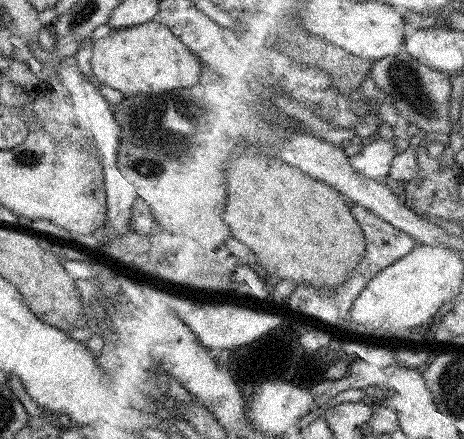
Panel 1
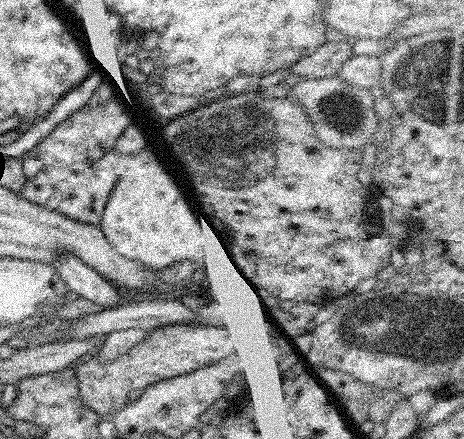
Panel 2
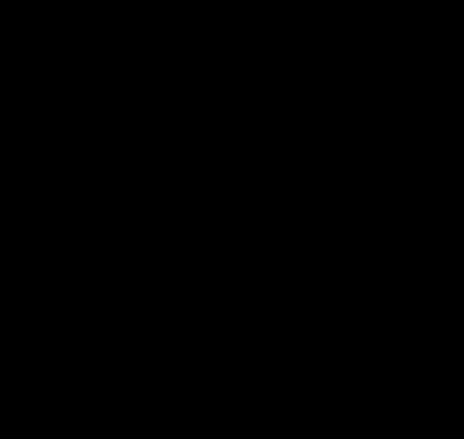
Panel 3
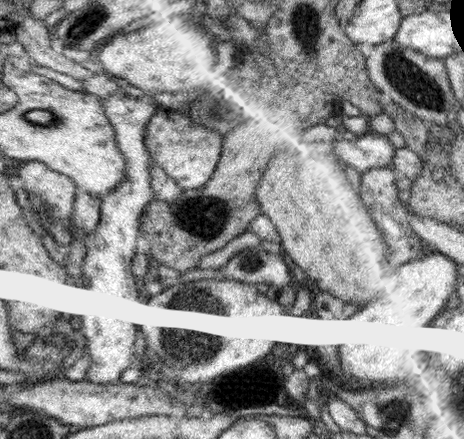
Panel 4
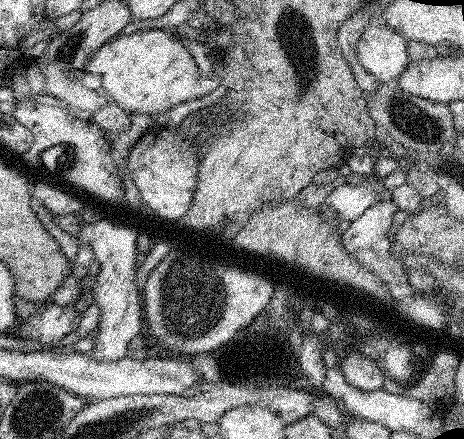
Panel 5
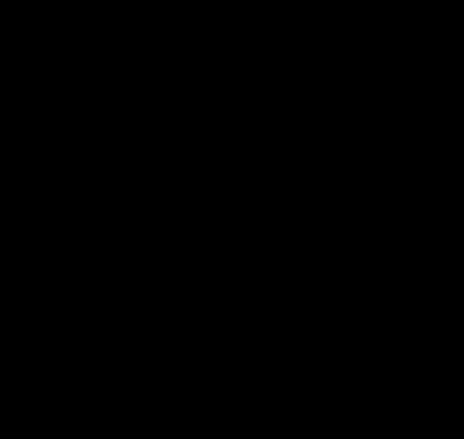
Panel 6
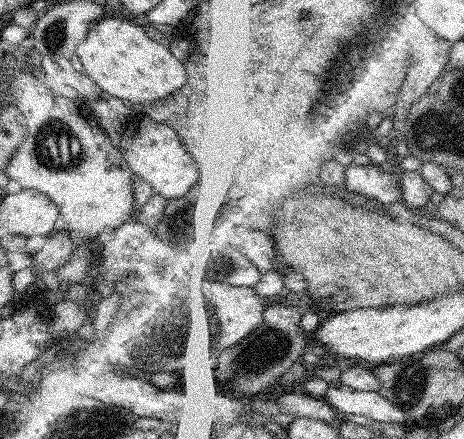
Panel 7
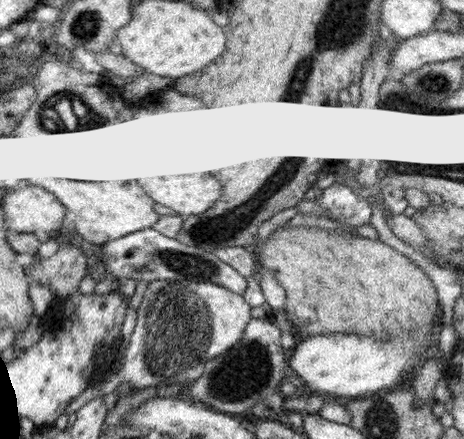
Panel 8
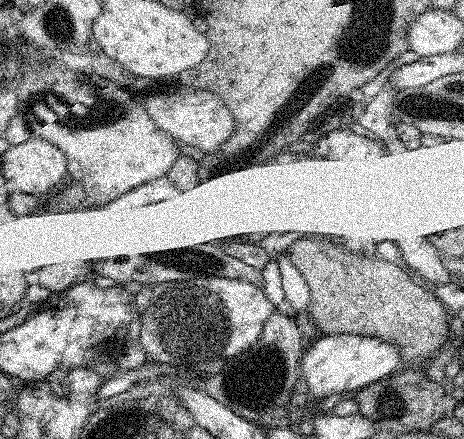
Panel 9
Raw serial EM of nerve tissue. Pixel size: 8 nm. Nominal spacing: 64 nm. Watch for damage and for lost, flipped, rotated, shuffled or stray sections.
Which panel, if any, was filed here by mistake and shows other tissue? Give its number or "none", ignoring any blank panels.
2

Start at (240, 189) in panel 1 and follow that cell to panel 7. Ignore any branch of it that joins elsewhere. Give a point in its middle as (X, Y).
(368, 258)

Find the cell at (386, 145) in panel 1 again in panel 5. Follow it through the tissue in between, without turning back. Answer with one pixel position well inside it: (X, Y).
(353, 203)

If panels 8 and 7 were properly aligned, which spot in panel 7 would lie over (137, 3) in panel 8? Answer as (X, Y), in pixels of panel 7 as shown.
(95, 21)

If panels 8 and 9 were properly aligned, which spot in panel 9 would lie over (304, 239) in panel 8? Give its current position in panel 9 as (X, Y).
(323, 243)

